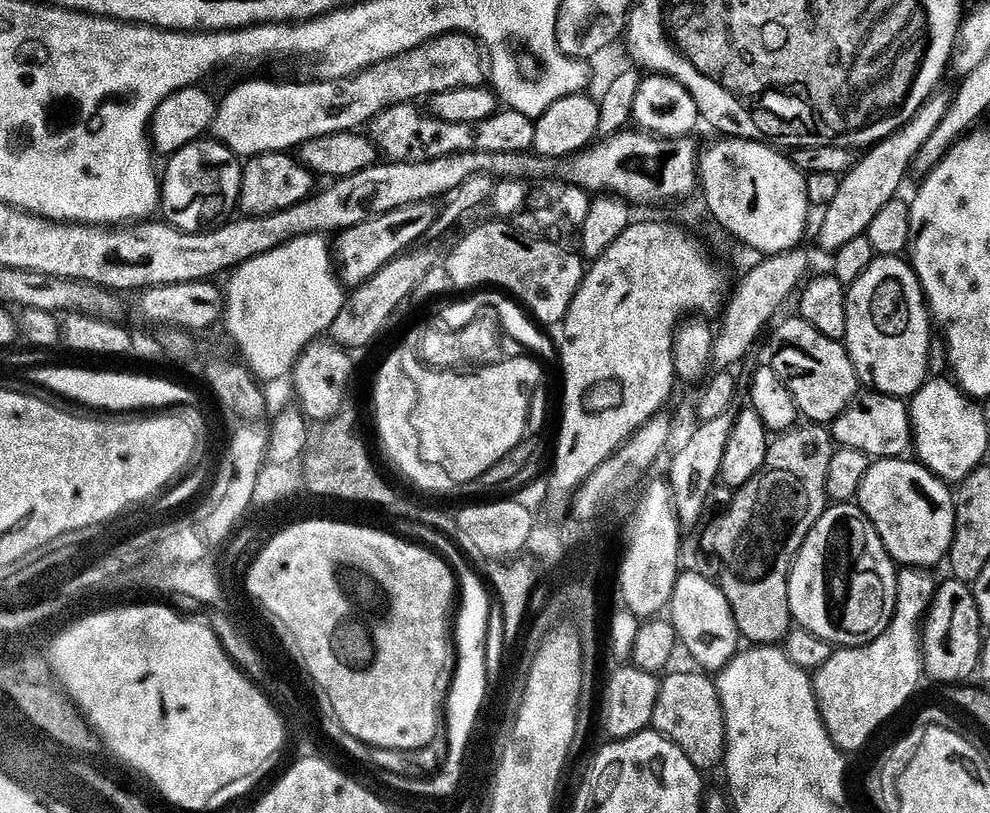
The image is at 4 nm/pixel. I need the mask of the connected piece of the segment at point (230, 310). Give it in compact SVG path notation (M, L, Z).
M323 235L319 236L303 236L302 238L294 238L290 242L286 242L282 246L278 246L274 250L270 250L266 254L262 254L258 258L254 258L250 262L240 265L227 277L228 288L223 289L224 294L224 315L222 317L223 327L228 327L228 332L232 335L234 343L240 347L239 355L242 357L245 364L247 364L253 376L261 382L267 382L267 380L280 380L289 375L295 369L296 362L299 360L301 354L308 349L311 344L315 344L317 340L321 339L331 329L334 318L338 318L338 314L342 310L346 299L346 288L342 283L338 269L334 263L334 252L327 244Z

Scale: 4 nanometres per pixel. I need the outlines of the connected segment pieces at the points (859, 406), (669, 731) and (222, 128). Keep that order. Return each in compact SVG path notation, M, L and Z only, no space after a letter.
M869 391L868 396L865 394L857 395L856 399L852 401L852 405L843 412L838 419L832 421L830 431L832 439L837 445L840 444L852 454L859 454L876 460L895 460L903 457L904 452L913 447L912 442L912 417L910 415L910 408L901 397L898 396L884 396L881 392Z
M699 671L663 677L651 727L674 742L674 746L678 746L678 750L682 750L682 754L686 754L686 758L690 758L698 769L707 770L715 764L717 767L723 757L726 726L720 696L715 683Z
M452 32L345 80L317 79L316 84L248 80L219 97L211 135L215 143L229 148L236 158L271 152L288 154L311 140L363 129L363 124L371 125L372 119L388 108L459 88L479 88L485 80L486 60L480 45L470 36Z

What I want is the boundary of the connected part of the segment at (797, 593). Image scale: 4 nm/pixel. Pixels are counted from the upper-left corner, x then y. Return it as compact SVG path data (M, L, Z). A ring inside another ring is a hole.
M836 502L833 503L822 514L822 518L812 527L812 533L806 538L806 542L800 551L800 557L796 559L796 565L792 567L792 575L788 578L788 605L792 611L793 621L803 631L814 634L818 638L827 640L829 644L836 646L841 643L840 628L836 624L832 624L832 616L834 618L844 618L844 608L846 602L850 602L850 594L854 594L851 586L840 590L837 596L827 596L826 593L811 592L808 584L803 580L804 568L812 568L816 564L816 568L820 572L856 572L864 574L874 572L882 582L888 584L890 590L896 590L896 577L898 575L897 565L891 556L881 555L881 560L860 560L856 561L863 554L864 548L883 549L884 543L878 534L878 530L874 530L874 526L866 518L864 511L860 509L859 503L856 502ZM832 540L832 552L836 556L849 556L852 560L828 560L828 548L824 543Z

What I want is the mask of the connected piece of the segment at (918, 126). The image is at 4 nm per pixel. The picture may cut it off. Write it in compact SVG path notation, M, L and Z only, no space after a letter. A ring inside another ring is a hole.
M937 90L933 92L931 98L924 103L924 105L918 110L918 114L914 114L914 118L909 124L903 124L898 131L894 133L892 136L887 136L884 140L880 141L878 144L873 144L871 148L867 149L857 159L856 165L853 166L849 172L845 172L842 179L837 183L836 193L834 194L834 198L829 204L824 208L823 214L824 218L820 224L820 228L818 230L818 246L822 250L828 251L828 254L835 254L838 250L842 250L842 246L846 246L846 242L854 242L854 238L858 238L859 236L865 235L867 233L868 227L870 226L870 222L874 222L874 217L878 215L878 210L882 210L882 206L886 206L892 200L897 199L898 193L896 192L900 188L900 183L904 180L904 175L907 174L908 168L910 172L910 167L913 165L913 162L916 159L916 155L922 150L922 146L926 144L930 140L930 134L934 134L934 130L938 130L938 126L942 122L942 118L946 118L946 110L950 110L950 106L952 105L953 93L951 91L944 92L945 90Z

